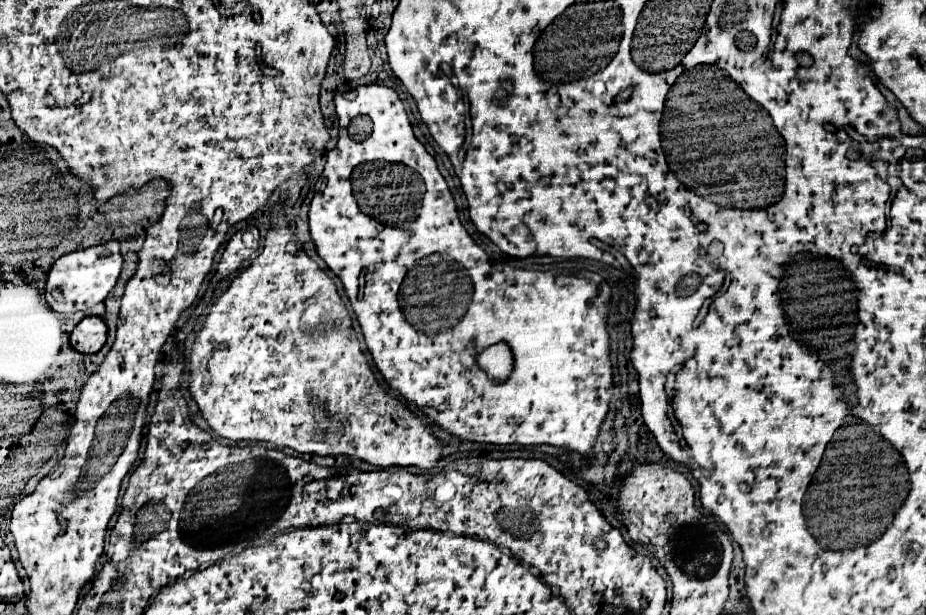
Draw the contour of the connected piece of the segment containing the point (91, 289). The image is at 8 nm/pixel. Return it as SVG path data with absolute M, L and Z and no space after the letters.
M116 240L100 246L68 252L60 256L48 272L46 292L44 292L46 302L56 312L88 310L100 304L108 296L108 292L114 288L120 276L120 270L122 270L122 256L120 256L120 244Z

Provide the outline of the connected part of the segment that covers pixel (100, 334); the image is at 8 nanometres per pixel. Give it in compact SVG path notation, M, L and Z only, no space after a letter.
M98 316L84 318L70 334L70 344L82 354L98 352L106 342L106 324Z

